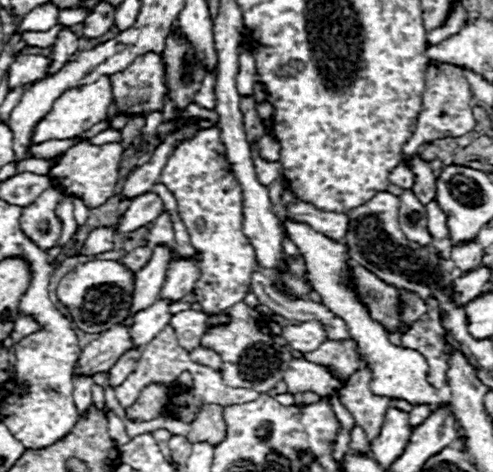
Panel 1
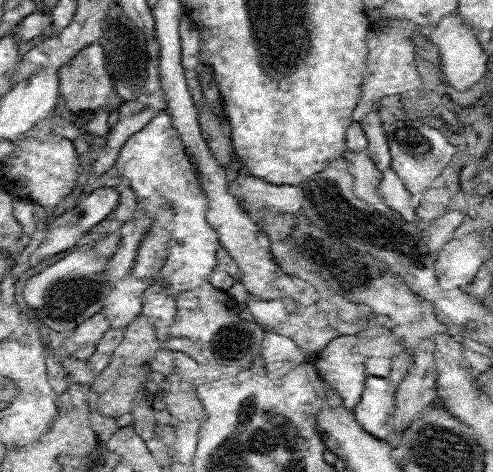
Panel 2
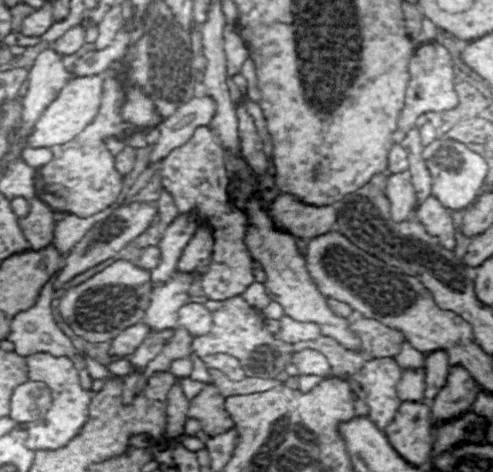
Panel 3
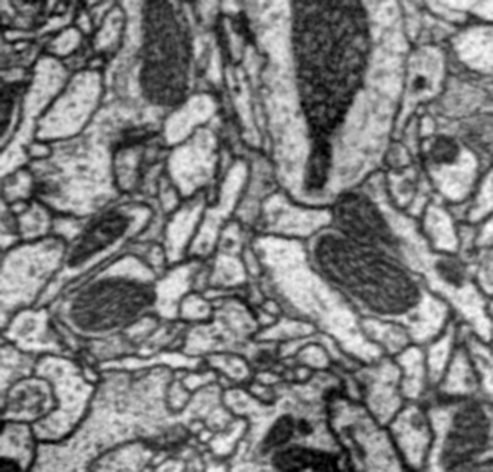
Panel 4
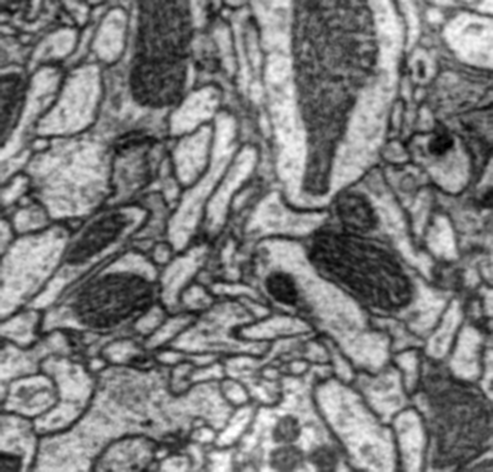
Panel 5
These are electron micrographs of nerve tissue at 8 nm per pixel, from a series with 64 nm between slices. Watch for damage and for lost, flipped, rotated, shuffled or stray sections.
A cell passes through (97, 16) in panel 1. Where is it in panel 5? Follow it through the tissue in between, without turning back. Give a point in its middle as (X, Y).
(56, 45)

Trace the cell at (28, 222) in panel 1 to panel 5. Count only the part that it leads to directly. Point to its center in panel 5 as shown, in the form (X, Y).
(26, 219)

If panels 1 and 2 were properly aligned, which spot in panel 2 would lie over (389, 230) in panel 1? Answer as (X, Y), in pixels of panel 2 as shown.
(348, 199)

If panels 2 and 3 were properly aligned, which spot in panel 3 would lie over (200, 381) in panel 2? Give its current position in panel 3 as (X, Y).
(232, 399)

